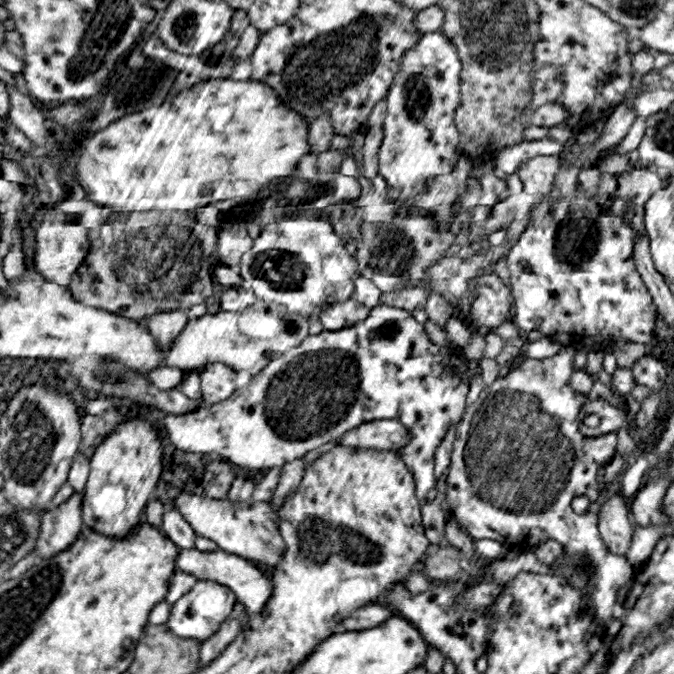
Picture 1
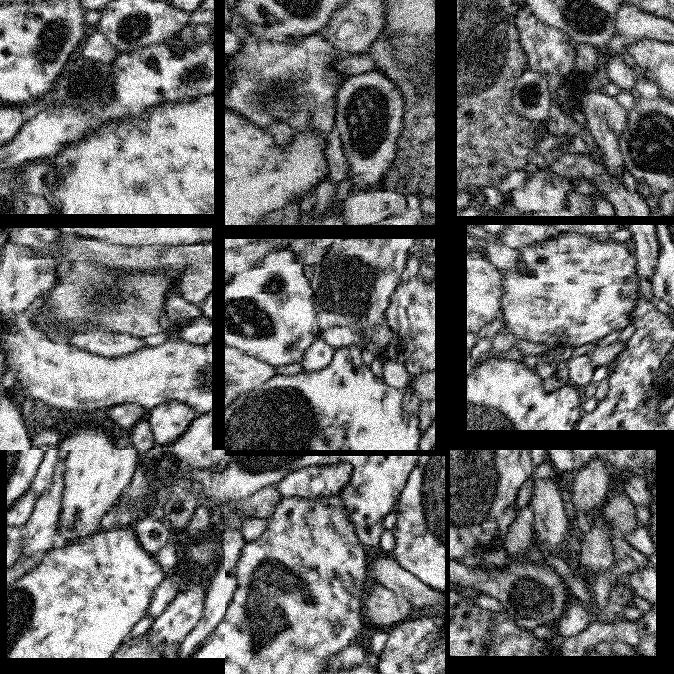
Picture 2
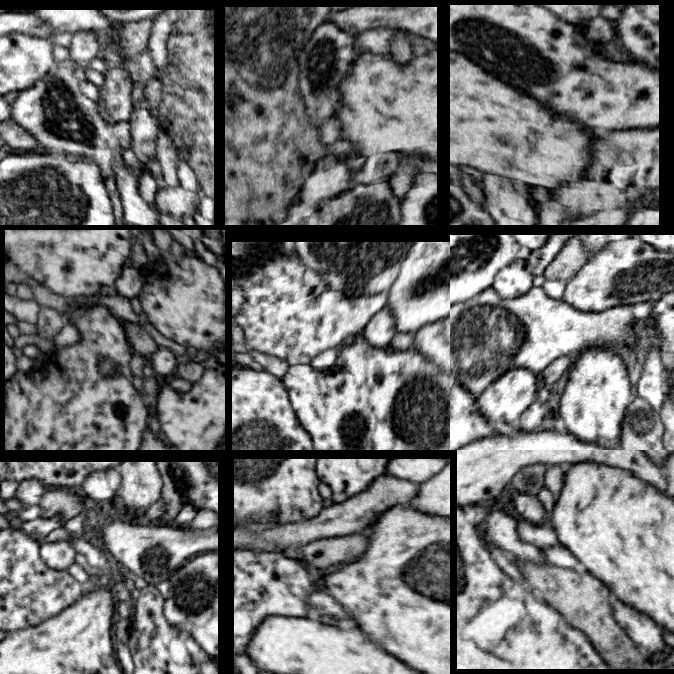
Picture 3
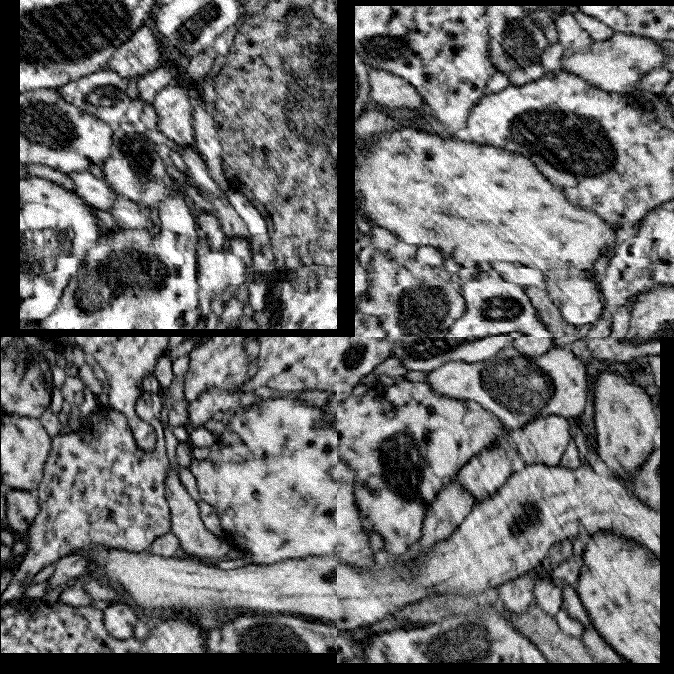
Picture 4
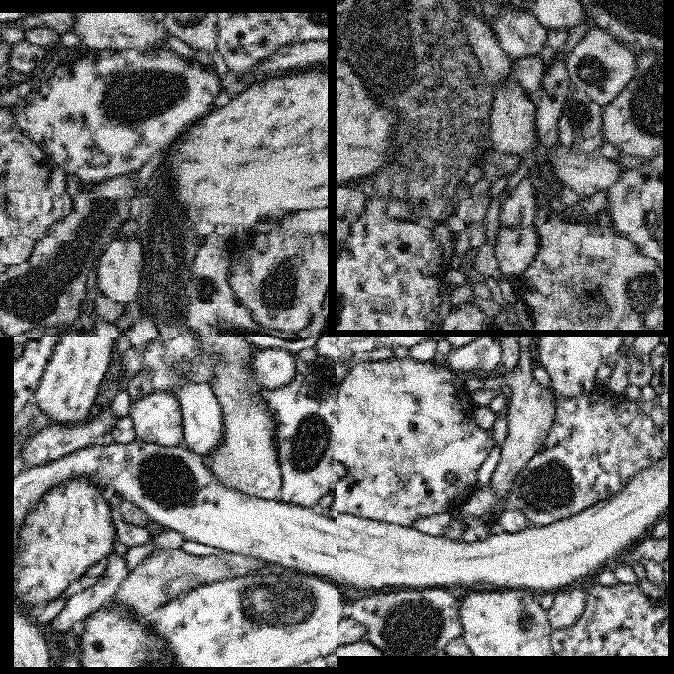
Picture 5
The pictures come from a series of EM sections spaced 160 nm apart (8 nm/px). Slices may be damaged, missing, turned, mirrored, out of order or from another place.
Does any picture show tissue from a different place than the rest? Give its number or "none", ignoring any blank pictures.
none

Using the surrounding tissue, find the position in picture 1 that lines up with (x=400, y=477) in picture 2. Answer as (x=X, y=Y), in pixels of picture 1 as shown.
(x=442, y=434)

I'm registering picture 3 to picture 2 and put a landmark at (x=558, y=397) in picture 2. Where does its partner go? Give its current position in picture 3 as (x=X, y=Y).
(x=175, y=392)

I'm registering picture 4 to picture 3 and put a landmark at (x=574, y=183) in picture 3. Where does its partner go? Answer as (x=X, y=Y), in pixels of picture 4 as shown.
(x=629, y=262)

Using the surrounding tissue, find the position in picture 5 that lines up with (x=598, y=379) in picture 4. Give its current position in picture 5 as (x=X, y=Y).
(x=94, y=352)

